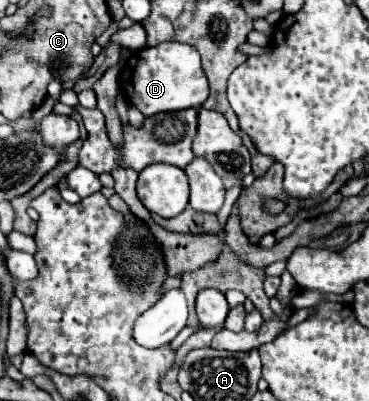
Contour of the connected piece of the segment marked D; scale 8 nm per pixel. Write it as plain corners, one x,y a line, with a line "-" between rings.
165,42
133,52
123,64
119,84
127,100
135,104
143,116
199,108
209,96
209,84
201,68
199,52
193,46
181,42

